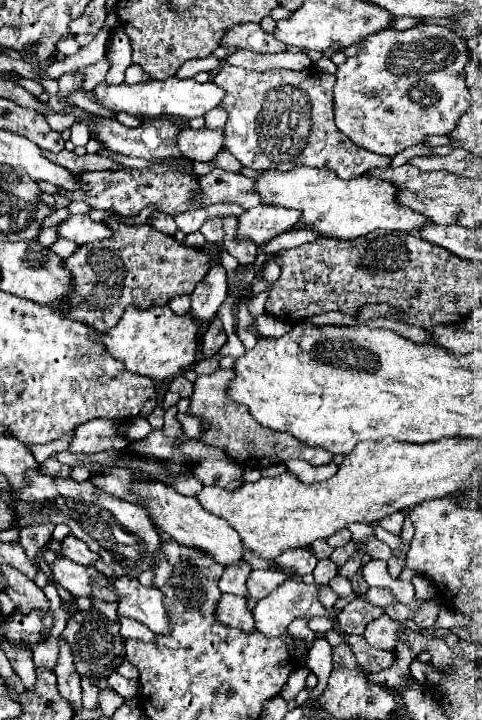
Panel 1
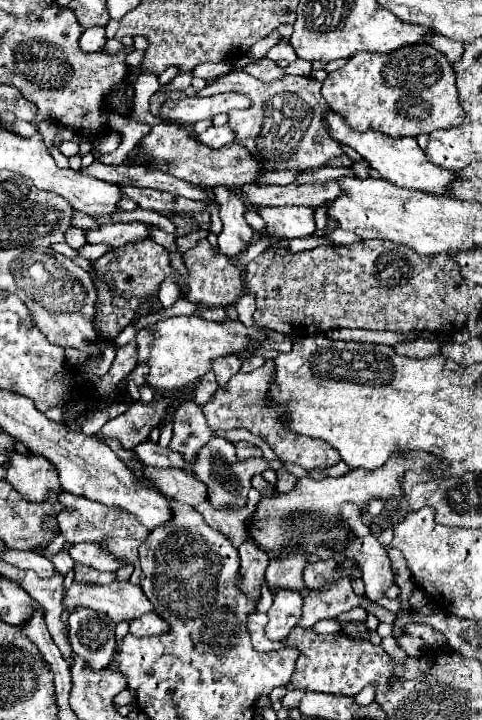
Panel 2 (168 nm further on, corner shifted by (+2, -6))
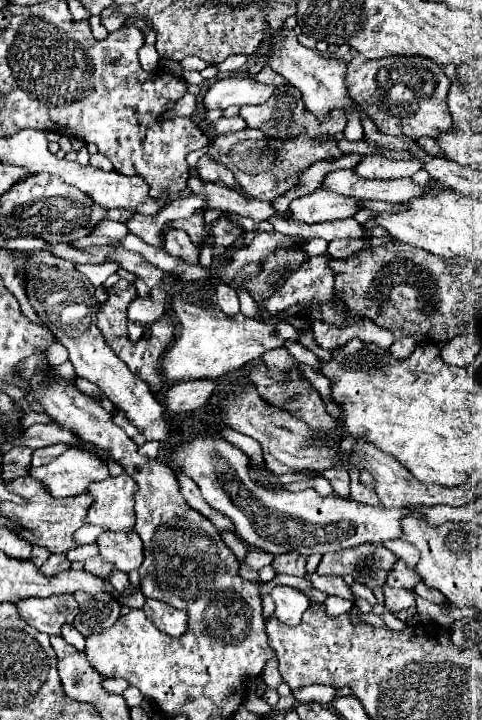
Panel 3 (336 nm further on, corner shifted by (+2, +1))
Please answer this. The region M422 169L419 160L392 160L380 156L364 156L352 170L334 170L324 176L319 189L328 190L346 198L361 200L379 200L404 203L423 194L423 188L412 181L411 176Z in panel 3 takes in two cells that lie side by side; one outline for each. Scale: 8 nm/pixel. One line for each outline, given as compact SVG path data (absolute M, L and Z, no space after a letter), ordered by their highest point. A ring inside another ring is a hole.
M364 156L353 168L357 176L384 180L411 177L421 169L419 160L392 160L380 156Z
M334 170L324 176L319 189L328 190L346 198L379 200L404 203L423 194L423 188L416 185L411 177L398 179L366 179L357 176L354 170Z

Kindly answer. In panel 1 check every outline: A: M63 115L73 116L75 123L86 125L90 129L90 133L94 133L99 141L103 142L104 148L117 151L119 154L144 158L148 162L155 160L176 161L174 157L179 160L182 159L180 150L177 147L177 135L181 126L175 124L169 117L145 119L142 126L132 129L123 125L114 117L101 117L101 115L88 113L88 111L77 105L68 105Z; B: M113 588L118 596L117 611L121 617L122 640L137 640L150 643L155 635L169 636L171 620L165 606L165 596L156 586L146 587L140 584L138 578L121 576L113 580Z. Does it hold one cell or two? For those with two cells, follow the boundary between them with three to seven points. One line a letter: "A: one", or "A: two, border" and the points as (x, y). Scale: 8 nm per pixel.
A: one
B: two, border (121, 618), (134, 618), (147, 626), (155, 634)

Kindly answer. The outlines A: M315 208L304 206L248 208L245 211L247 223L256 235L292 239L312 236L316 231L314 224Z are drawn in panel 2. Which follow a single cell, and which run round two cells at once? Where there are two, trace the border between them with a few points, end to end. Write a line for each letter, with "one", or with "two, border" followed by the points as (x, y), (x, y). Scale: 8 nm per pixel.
A: two, border (257, 209), (256, 212), (265, 223), (260, 234)

